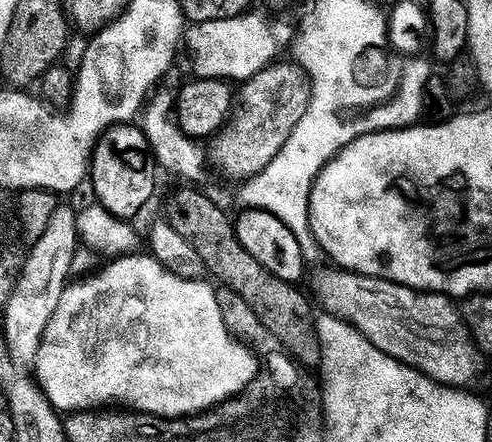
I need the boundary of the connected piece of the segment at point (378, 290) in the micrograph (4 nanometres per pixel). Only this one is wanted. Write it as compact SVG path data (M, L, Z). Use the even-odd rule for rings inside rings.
M338 267L319 269L311 277L311 289L315 292L314 300L324 314L347 322L356 329L373 347L377 347L385 355L397 359L410 369L440 381L442 385L463 387L463 369L471 369L471 348L475 346L471 334L463 324L460 310L456 302L441 293L421 293L418 289L410 289L392 281L383 281L380 277L363 277L360 273L352 273Z

